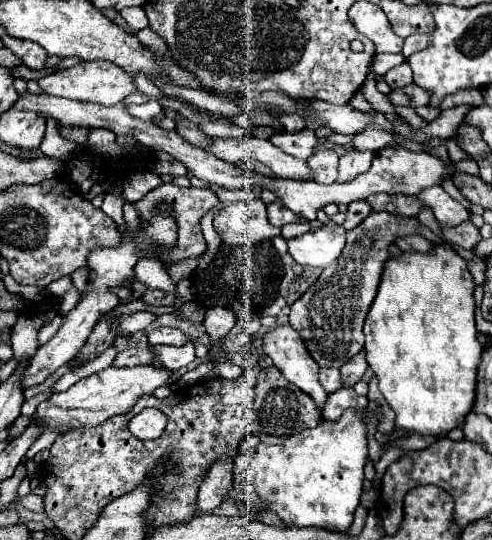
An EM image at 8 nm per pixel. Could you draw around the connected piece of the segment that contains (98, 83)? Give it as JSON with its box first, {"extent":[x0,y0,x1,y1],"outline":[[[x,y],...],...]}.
{"extent":[39,61,135,107],"outline":[[[89,61],[89,63],[79,63],[75,67],[69,67],[69,69],[53,71],[39,79],[39,87],[45,93],[55,95],[55,97],[91,101],[91,103],[99,103],[99,105],[107,105],[107,107],[123,101],[129,93],[135,91],[131,75],[125,75],[125,71],[121,71],[121,67],[117,67],[113,63],[105,63],[105,61]]]}

